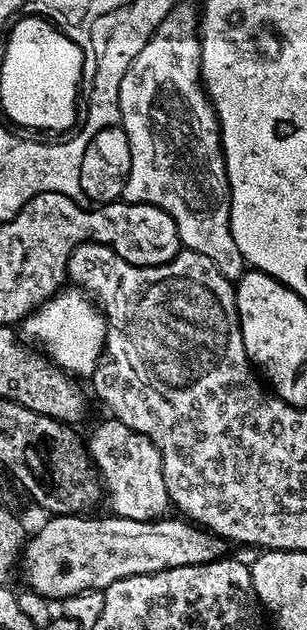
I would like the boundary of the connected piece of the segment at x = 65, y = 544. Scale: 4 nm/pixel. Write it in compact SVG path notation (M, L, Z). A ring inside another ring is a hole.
M86 513L55 515L47 518L47 523L35 535L33 532L27 538L20 556L20 571L22 567L22 575L26 578L25 586L29 590L42 595L47 601L61 601L76 593L105 591L108 585L112 585L112 581L120 581L124 577L136 577L177 567L211 563L227 554L227 540L182 517L132 521L113 513L106 513L103 519L90 518L94 517Z

